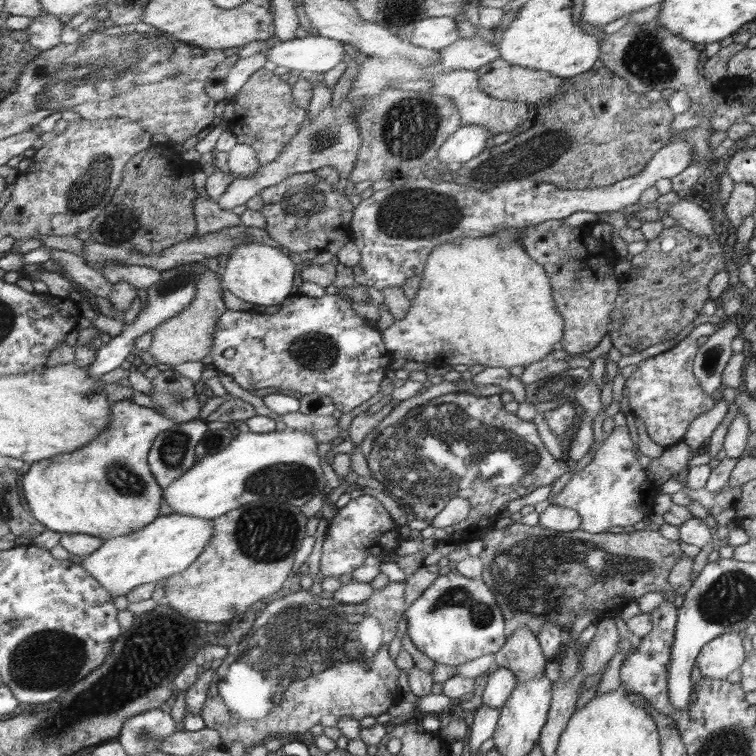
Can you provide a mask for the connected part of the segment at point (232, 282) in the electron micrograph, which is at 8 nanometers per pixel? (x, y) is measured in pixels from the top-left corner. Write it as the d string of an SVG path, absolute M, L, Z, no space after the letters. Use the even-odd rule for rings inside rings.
M244 241L228 253L226 266L221 268L224 288L246 302L260 306L274 306L286 300L292 292L292 284L298 272L298 263L290 260L280 249L264 243Z

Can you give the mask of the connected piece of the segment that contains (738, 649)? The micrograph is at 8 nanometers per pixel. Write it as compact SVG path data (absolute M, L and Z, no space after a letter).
M730 632L708 642L695 662L702 676L724 680L728 674L740 669L744 661L746 661L746 652L742 640L738 632Z

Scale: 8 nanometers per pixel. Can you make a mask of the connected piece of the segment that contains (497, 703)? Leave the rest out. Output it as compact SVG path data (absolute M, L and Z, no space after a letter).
M499 667L488 675L481 695L482 705L496 709L502 708L508 700L511 700L512 692L515 692L517 684L518 678L514 672Z

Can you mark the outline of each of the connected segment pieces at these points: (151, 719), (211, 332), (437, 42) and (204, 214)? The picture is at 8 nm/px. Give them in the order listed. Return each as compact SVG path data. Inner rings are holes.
M147 710L136 714L126 722L116 739L125 748L127 755L154 753L158 751L156 741L166 739L178 730L170 713Z
M204 267L204 271L200 271L200 275L198 275L196 295L194 295L192 303L176 314L174 318L170 318L152 329L152 343L148 351L157 362L171 366L184 364L184 362L201 361L208 352L211 352L215 344L215 332L219 326L218 316L222 317L224 313L227 311L222 302L220 278L212 270Z
M446 16L426 17L415 23L415 30L408 40L413 46L440 51L455 45L461 39L458 21Z
M201 196L194 200L192 211L194 211L196 221L195 236L204 236L208 233L218 232L222 228L238 226L241 223L240 215L222 209L216 201L206 200Z

